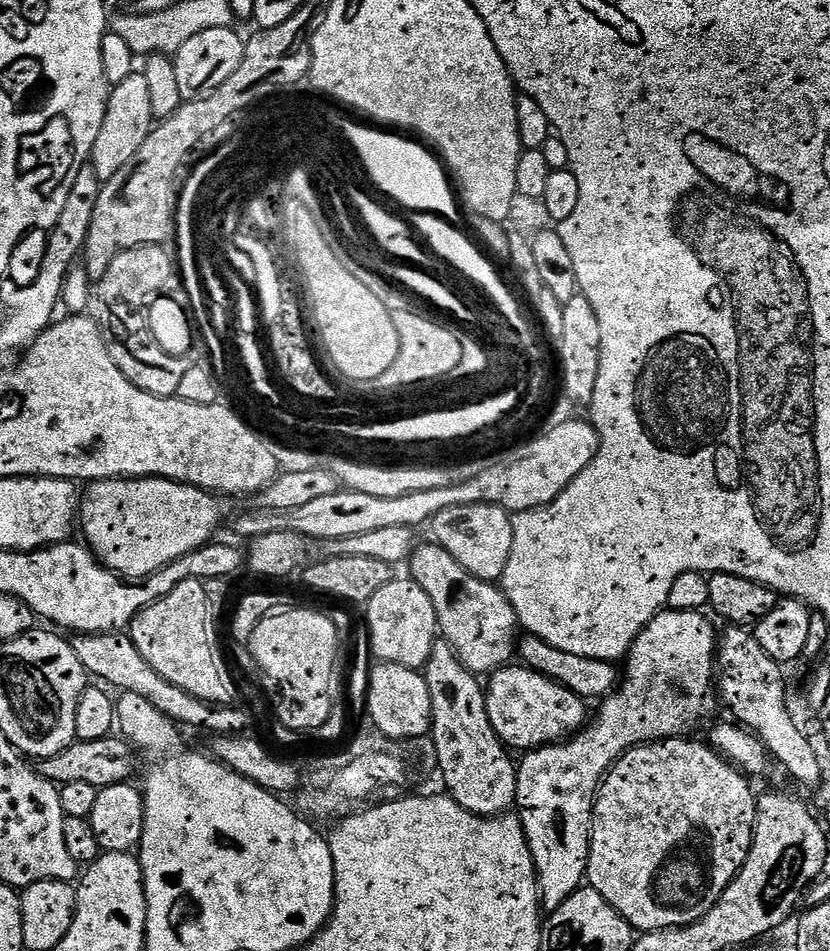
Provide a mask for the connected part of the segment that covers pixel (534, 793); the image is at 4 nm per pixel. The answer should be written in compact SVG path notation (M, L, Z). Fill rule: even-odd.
M661 610L660 613L651 620L638 634L638 638L632 644L631 650L626 657L626 663L622 668L622 683L616 691L610 696L603 697L600 709L595 709L594 719L583 730L567 737L563 742L546 744L542 748L534 748L523 753L524 761L519 761L516 769L516 802L515 807L518 809L520 824L524 828L524 833L528 839L528 845L532 851L532 857L536 863L536 882L540 886L540 903L545 913L552 913L570 898L585 883L586 873L588 871L588 851L592 841L592 806L596 802L596 792L600 788L600 782L607 776L612 765L620 759L624 753L637 748L639 744L650 744L658 740L670 740L673 738L683 737L691 728L696 728L712 711L718 708L718 688L714 681L718 676L718 628L711 624L704 617L703 611L699 612L674 612L671 610Z

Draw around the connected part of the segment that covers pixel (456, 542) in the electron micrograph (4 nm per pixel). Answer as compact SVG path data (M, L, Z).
M471 504L470 506L450 506L442 510L430 521L431 539L446 550L474 578L493 582L504 579L506 562L510 562L510 550L514 546L513 513L500 504Z

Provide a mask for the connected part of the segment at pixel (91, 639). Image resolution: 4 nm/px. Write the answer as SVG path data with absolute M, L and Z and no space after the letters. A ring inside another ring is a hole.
M123 631L76 634L71 637L70 643L89 677L101 676L105 685L113 689L120 688L121 693L133 692L138 694L138 698L146 698L146 702L150 702L154 710L162 710L162 714L166 714L178 726L189 724L192 728L205 728L216 736L235 736L249 731L248 716L242 709L236 708L237 706L199 700L194 698L194 694L186 694L186 690L174 686L174 682L166 682L166 678L162 678L162 674L158 674L158 670L154 670L154 666L150 666L146 658L142 658L131 635Z

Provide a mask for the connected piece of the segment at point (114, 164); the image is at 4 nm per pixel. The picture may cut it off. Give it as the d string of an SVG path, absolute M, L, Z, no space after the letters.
M137 70L130 78L111 85L106 114L102 118L102 130L98 130L98 138L90 157L90 166L95 169L101 182L114 178L122 166L132 161L134 154L142 150L142 142L146 142L153 127L150 85L146 82L143 71Z

